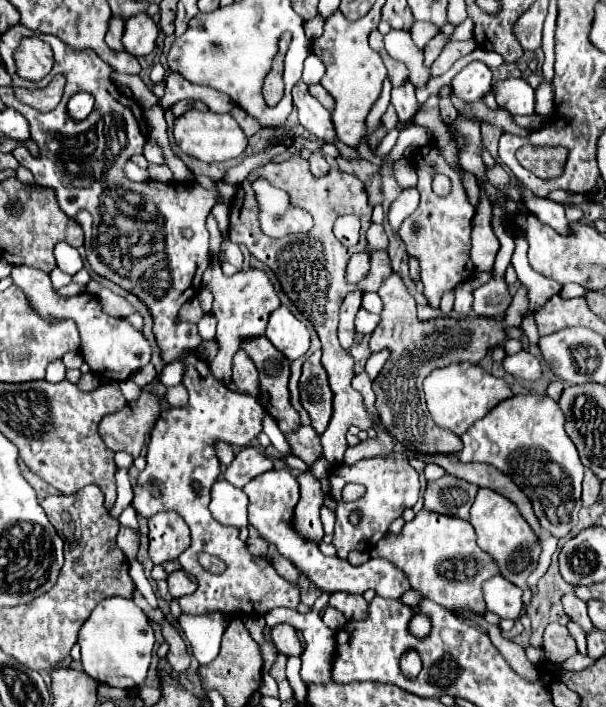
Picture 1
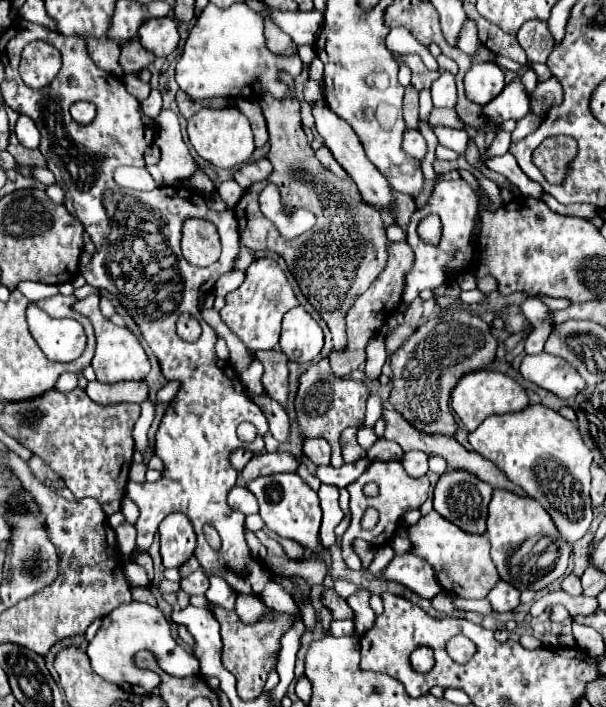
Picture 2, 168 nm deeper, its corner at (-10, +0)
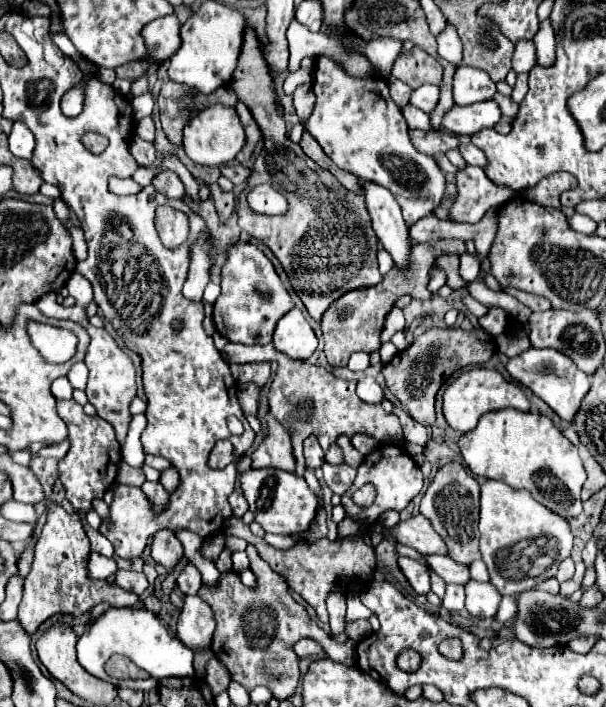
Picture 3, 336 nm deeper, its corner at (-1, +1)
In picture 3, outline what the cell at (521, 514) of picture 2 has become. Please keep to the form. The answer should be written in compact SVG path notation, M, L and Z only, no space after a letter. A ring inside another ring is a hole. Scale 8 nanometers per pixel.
M486 480L480 488L480 552L482 560L490 574L490 584L506 596L506 594L520 594L522 590L530 590L544 580L556 576L558 564L570 556L572 550L572 532L568 520L546 510L540 502L532 498L526 490L514 490L504 482ZM538 538L554 538L556 546L554 552L544 552L540 546L534 544ZM522 542L526 548L522 552L512 552L512 548ZM532 546L532 548L528 548ZM550 568L550 570L548 570ZM524 578L536 578L536 582L520 582Z

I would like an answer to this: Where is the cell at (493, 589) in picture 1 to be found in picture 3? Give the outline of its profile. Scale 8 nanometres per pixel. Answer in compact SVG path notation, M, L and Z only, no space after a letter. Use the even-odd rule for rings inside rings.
M469 580L465 584L465 608L472 616L478 618L494 618L498 604L500 604L500 594L490 586L488 582L476 582Z

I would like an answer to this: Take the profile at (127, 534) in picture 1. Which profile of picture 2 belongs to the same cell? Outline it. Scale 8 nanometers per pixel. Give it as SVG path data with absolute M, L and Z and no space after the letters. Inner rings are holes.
M123 523L115 529L117 533L117 541L119 541L119 549L125 555L131 555L131 551L135 549L135 527L131 523Z

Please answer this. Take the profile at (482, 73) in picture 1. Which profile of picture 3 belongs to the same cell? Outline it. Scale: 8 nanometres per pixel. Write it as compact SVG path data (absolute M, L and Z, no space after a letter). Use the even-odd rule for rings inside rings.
M460 66L454 74L454 104L468 106L474 102L492 100L496 86L490 76L478 68Z

